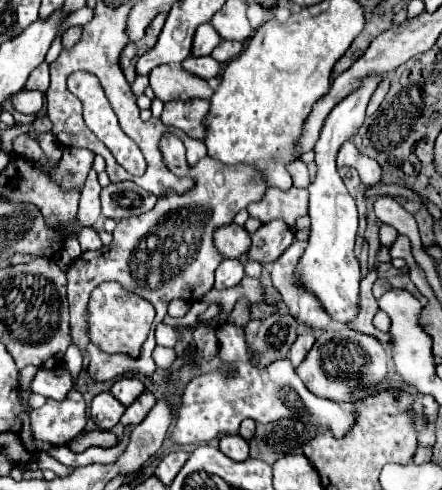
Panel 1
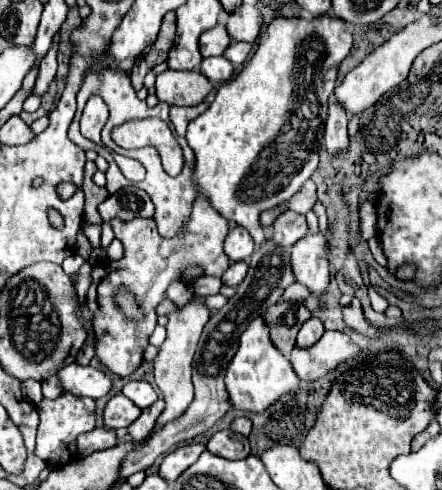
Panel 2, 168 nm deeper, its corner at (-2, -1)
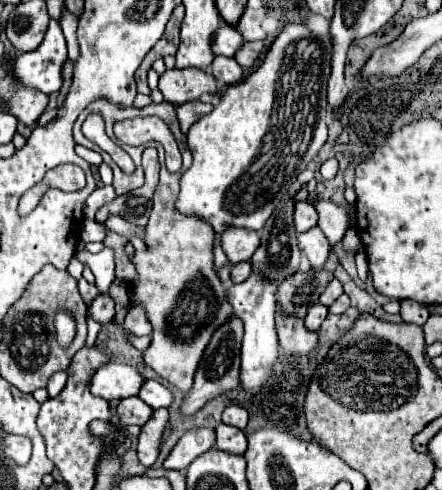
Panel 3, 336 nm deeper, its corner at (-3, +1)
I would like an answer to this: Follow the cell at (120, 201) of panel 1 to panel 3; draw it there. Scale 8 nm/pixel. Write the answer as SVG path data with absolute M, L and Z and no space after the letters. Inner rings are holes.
M148 148L142 158L150 158L150 168L152 168L150 176L146 176L146 184L126 196L116 196L110 204L102 206L96 212L96 222L102 224L108 218L108 214L116 214L116 216L122 216L124 220L132 222L134 226L146 226L148 216L150 216L150 206L152 206L152 194L158 184L160 164L158 164L156 150L152 150L152 148Z

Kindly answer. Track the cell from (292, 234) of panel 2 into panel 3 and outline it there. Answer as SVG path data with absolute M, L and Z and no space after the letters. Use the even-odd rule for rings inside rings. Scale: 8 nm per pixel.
M298 202L296 204L296 212L294 212L294 228L296 232L306 232L310 228L314 228L318 222L318 212L314 202Z

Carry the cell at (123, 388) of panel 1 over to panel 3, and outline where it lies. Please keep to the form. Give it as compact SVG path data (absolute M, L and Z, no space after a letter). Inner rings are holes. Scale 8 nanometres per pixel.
M146 380L142 390L140 390L140 398L146 404L150 404L154 410L156 408L170 408L170 404L174 402L172 390L158 380Z

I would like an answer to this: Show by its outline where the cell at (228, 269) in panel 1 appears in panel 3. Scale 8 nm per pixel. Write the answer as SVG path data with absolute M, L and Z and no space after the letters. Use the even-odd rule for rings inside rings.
M240 262L232 266L232 282L244 282L252 272L252 264L250 262Z

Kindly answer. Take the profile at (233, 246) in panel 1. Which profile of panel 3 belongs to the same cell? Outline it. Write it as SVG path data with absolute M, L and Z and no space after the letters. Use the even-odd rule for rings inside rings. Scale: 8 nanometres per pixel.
M228 228L222 232L222 250L232 264L250 260L260 246L260 234L248 228Z

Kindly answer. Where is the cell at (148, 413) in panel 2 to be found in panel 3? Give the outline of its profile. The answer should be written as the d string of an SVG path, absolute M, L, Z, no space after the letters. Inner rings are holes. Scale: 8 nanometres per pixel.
M166 408L154 410L152 418L142 426L142 432L138 436L138 458L146 468L150 468L160 454L160 444L162 444L166 426L168 426L168 410Z

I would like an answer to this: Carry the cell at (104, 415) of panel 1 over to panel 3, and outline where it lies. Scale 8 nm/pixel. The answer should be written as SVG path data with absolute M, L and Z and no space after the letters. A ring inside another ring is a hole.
M124 398L118 404L118 416L124 424L144 426L148 422L148 418L152 416L152 412L154 410L140 398Z

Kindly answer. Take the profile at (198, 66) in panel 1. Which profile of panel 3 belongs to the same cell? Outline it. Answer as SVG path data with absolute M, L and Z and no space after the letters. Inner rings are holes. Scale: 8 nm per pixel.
M216 56L212 62L212 74L216 80L220 80L224 84L236 84L244 76L244 68L234 58Z

